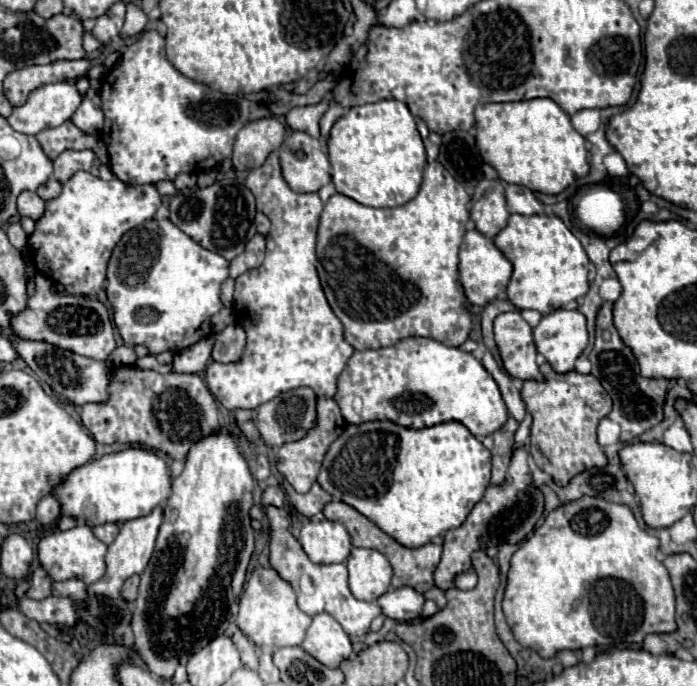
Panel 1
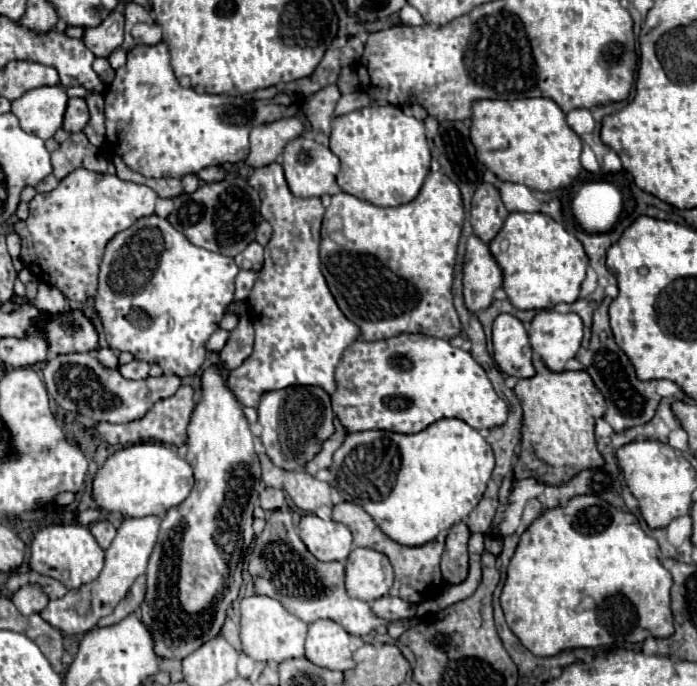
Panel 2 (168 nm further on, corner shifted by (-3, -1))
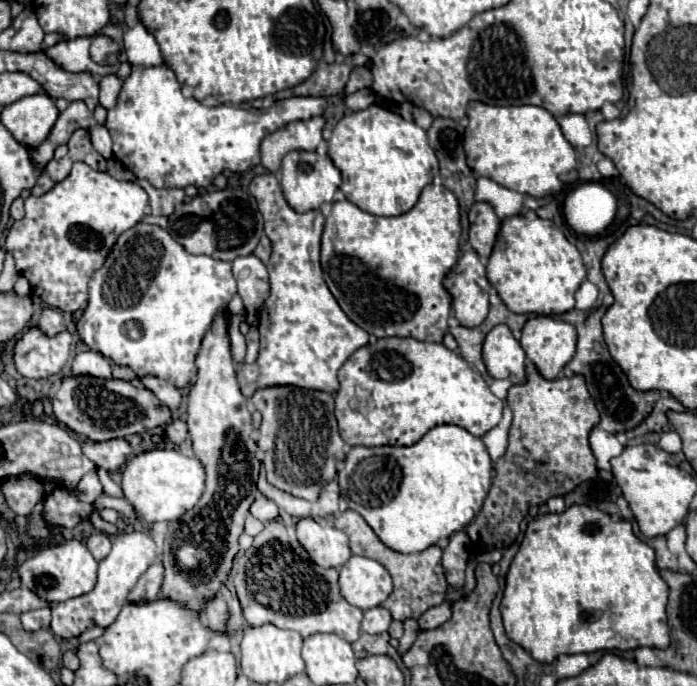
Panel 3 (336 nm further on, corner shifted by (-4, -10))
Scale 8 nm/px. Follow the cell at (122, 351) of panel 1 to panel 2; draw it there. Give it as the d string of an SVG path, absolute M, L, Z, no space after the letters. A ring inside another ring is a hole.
M97 349L97 359L99 363L103 363L105 367L111 367L111 369L117 369L119 367L119 359L117 359L117 353L113 349Z

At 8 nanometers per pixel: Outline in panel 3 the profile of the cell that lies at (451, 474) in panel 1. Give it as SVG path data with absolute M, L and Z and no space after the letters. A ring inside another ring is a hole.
M454 424L432 428L412 446L352 446L344 468L400 468L400 488L388 504L364 504L352 496L346 504L370 524L388 548L402 554L418 554L440 538L464 530L482 508L492 484L492 462L484 442Z

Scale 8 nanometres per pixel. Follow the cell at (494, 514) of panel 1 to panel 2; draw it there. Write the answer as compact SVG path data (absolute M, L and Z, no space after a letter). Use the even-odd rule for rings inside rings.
M457 523L451 527L447 541L445 541L445 551L441 557L441 573L447 583L461 583L467 577L467 539L469 531L465 523Z

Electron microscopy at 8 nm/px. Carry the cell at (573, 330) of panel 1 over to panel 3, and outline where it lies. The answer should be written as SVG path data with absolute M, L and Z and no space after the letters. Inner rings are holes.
M532 316L522 328L520 344L538 372L554 380L572 360L576 338L576 328L572 324L550 316Z

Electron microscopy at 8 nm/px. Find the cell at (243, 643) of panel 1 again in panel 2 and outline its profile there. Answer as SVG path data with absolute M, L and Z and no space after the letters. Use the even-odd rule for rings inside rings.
M227 617L225 619L225 623L223 623L223 629L221 629L221 635L237 649L237 651L241 651L241 641L239 641L239 627L233 623L233 619L231 617Z

